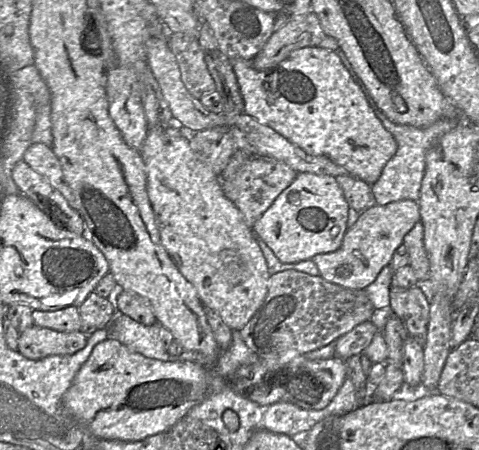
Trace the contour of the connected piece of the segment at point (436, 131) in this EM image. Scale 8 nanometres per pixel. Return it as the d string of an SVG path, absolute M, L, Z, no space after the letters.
M339 47L335 50L335 52L341 59L345 68L350 70L355 80L359 83L360 88L362 89L367 101L371 105L374 114L382 122L385 129L393 135L397 143L397 151L395 155L387 162L378 180L371 185L376 204L386 205L399 200L413 200L418 202L420 197L421 182L425 173L426 152L440 136L453 129L458 122L454 120L440 119L426 128L416 128L410 125L400 125L391 122L378 109L362 80L353 70L344 52Z

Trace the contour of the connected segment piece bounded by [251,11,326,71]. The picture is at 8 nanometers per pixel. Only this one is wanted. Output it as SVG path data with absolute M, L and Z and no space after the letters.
M314 12L291 18L281 29L272 33L263 49L251 60L252 65L259 71L273 69L294 50L318 47L325 36Z

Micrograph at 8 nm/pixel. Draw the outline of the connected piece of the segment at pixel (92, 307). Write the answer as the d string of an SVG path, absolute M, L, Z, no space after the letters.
M94 291L78 307L81 321L80 331L91 335L98 329L105 329L115 316L113 299L101 297Z

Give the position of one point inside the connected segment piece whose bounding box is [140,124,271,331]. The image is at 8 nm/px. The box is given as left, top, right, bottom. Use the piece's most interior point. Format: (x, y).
(203, 232)

